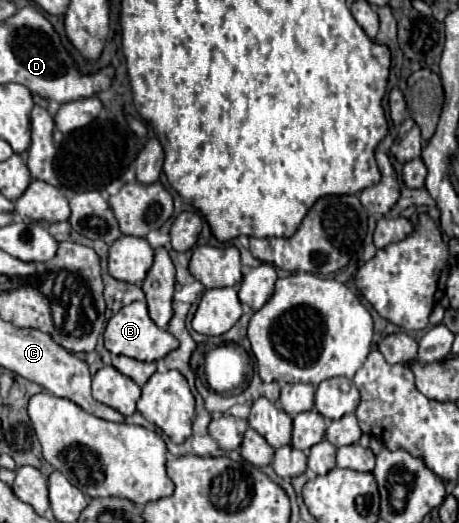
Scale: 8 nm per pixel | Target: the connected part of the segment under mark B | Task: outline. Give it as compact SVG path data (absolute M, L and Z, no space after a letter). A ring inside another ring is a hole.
M135 301L127 307L123 307L121 311L117 311L105 329L105 347L113 353L113 355L125 355L125 357L133 357L139 361L159 361L163 359L167 353L171 353L173 349L179 347L179 341L165 329L159 329L149 313L147 313L147 305L143 301Z

